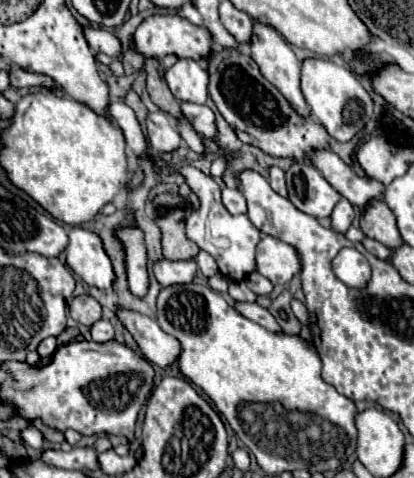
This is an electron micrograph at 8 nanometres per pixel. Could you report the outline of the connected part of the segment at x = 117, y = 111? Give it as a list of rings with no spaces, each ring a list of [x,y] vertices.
[[[112,101],[112,103],[108,105],[108,113],[110,113],[110,117],[114,119],[114,123],[122,129],[128,147],[130,147],[138,157],[142,157],[144,151],[146,151],[146,139],[144,139],[144,135],[142,135],[142,129],[140,129],[140,125],[138,125],[138,119],[136,119],[134,111],[132,111],[124,101]]]

